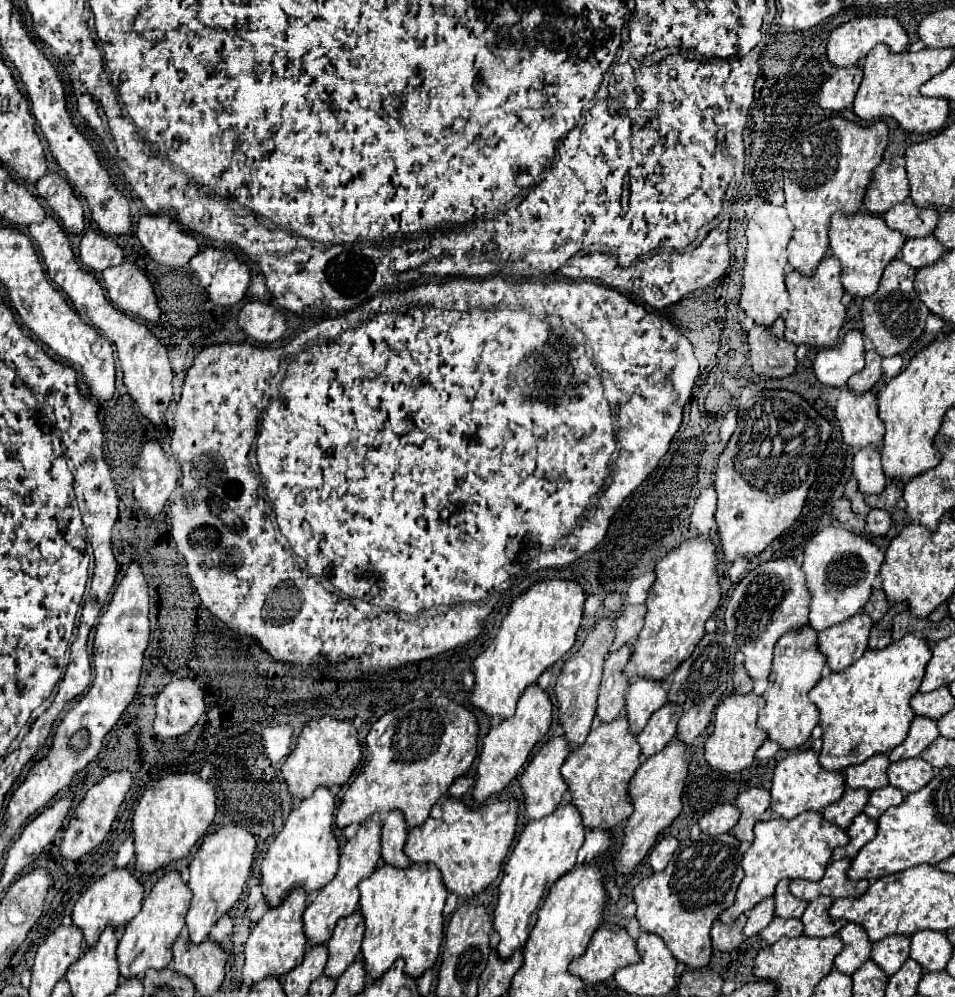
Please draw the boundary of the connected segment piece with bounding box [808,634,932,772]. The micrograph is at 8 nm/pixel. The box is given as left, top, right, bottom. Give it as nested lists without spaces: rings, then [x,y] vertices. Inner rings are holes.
[[[904,636],[902,640],[882,648],[882,650],[866,650],[860,660],[838,674],[830,674],[822,678],[812,690],[810,700],[820,710],[820,726],[822,726],[822,750],[820,750],[820,766],[826,770],[842,770],[854,764],[862,764],[874,754],[888,754],[896,746],[900,746],[908,734],[910,722],[914,720],[914,712],[910,708],[910,698],[918,692],[918,686],[924,678],[926,664],[932,658],[932,652],[924,638]]]

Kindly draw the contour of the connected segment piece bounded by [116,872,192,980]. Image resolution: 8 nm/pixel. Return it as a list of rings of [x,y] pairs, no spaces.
[[[168,872],[164,874],[158,884],[154,884],[152,892],[142,904],[142,910],[134,916],[134,920],[128,922],[124,936],[118,944],[116,956],[120,964],[120,976],[130,980],[142,976],[148,968],[154,970],[164,970],[170,960],[172,960],[172,944],[176,942],[180,930],[184,928],[184,918],[190,906],[192,892],[188,886],[182,882],[178,872]]]

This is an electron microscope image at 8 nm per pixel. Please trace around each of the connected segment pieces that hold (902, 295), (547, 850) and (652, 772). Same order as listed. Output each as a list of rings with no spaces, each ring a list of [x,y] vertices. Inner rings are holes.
[[[892,260],[880,280],[880,288],[864,298],[862,302],[862,322],[864,322],[864,336],[868,336],[874,342],[874,350],[886,358],[902,354],[910,348],[912,342],[916,342],[922,336],[924,322],[928,318],[928,308],[918,300],[918,294],[914,292],[914,268],[906,266],[902,260]]]
[[[572,804],[558,806],[550,816],[530,820],[526,824],[504,866],[500,896],[492,914],[494,930],[500,936],[496,944],[496,954],[500,956],[500,960],[508,960],[526,944],[530,926],[534,926],[534,916],[540,910],[550,886],[576,866],[576,854],[584,842],[584,832],[586,830],[582,818]]]
[[[676,738],[658,754],[650,756],[634,774],[634,778],[628,784],[628,796],[634,806],[634,812],[628,818],[628,824],[624,828],[624,838],[622,846],[612,858],[612,866],[616,868],[618,874],[628,874],[632,872],[642,858],[648,854],[648,850],[654,846],[656,838],[664,828],[672,824],[672,820],[680,814],[682,810],[682,790],[684,790],[684,780],[688,776],[688,752],[690,748],[682,746]]]

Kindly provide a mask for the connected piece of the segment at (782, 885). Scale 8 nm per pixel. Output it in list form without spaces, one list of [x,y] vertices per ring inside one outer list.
[[[780,880],[778,882],[776,892],[774,892],[774,902],[776,902],[774,914],[780,916],[780,918],[800,918],[808,904],[790,896],[788,886],[790,886],[790,880]]]

